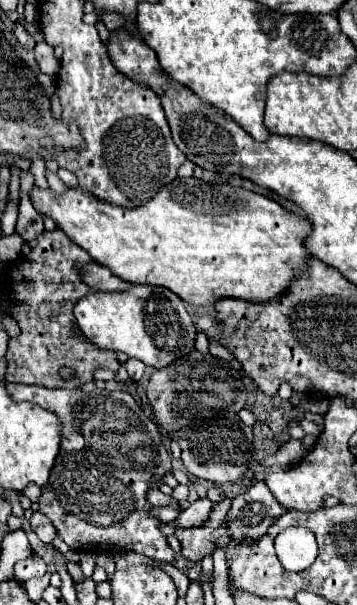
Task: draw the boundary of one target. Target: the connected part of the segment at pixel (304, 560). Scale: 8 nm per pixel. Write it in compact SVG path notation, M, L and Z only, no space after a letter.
M289 527L275 539L275 549L281 565L287 571L300 572L317 559L317 541L309 529Z

